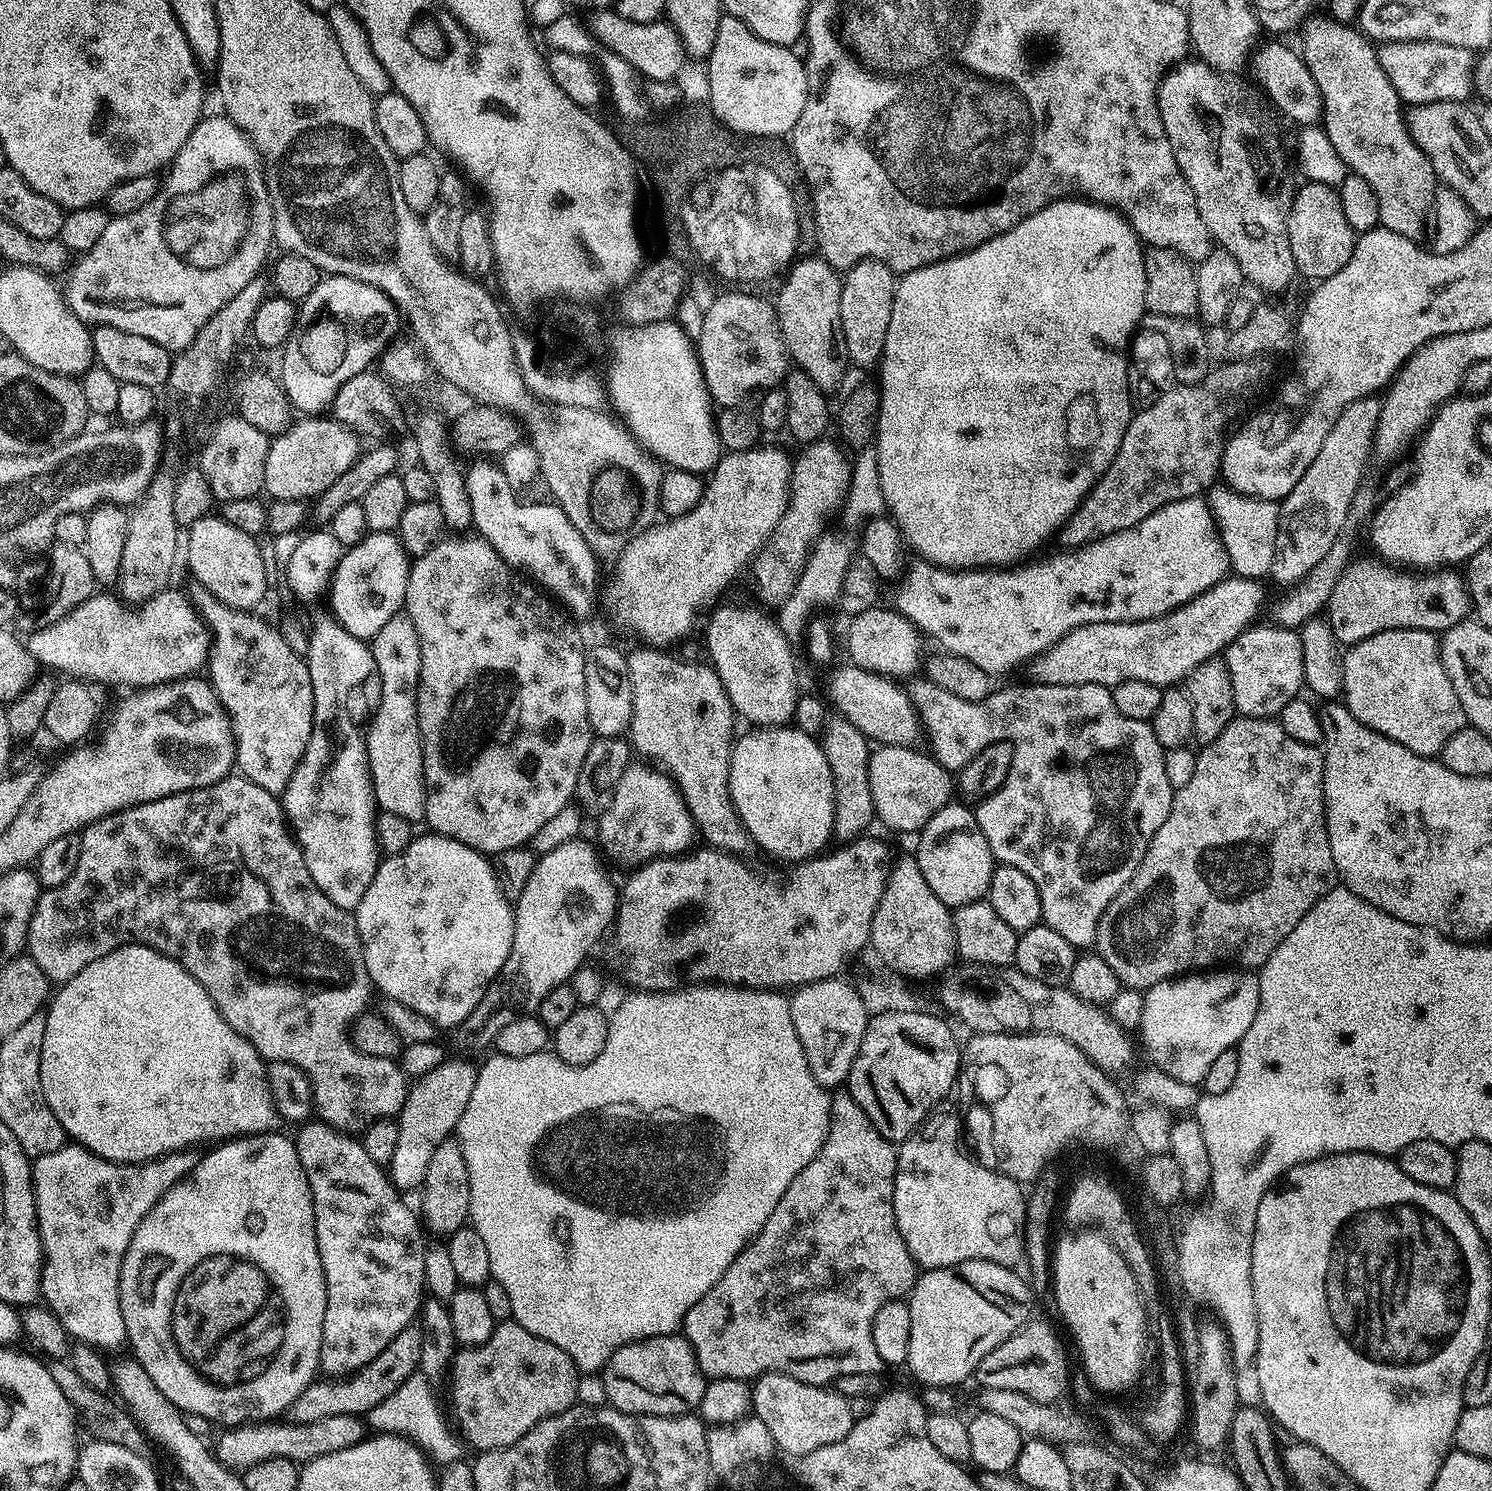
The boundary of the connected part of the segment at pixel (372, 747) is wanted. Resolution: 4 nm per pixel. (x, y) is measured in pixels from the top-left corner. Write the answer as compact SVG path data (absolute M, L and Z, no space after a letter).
M398 614L382 626L382 630L370 641L372 657L376 663L378 677L378 703L374 715L366 728L368 742L368 769L372 775L372 792L376 795L377 805L398 818L413 822L424 820L426 794L424 793L424 747L420 745L418 714L416 713L416 687L420 677L420 647L418 634L412 625L412 619L406 614Z

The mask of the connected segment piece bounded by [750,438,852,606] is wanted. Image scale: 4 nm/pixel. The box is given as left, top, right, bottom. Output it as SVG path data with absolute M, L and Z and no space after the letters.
M821 438L819 440L812 441L811 444L807 445L803 449L804 453L801 454L795 459L795 462L792 466L792 483L788 490L788 508L782 514L782 518L778 522L778 526L776 527L776 531L769 536L767 543L763 548L760 549L759 552L756 553L755 560L752 561L750 565L750 573L752 572L752 576L756 579L756 584L760 587L760 600L759 603L761 605L764 604L773 604L773 606L779 606L784 603L784 601L790 598L790 594L794 590L794 586L798 582L798 578L802 574L802 570L804 569L804 563L808 560L808 555L812 553L812 546L816 543L817 540L821 539L825 535L824 532L824 523L827 522L828 519L831 518L832 515L837 515L838 509L843 505L847 495L848 495L848 483L850 482L850 478L852 477L852 465L850 463L849 457L846 455L845 449L841 447L839 443L835 439L828 440L829 438Z

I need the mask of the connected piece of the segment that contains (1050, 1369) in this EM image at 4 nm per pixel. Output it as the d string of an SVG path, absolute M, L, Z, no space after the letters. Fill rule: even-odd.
M1025 1323L1023 1328L1019 1328L1006 1342L1002 1342L982 1362L978 1362L974 1373L974 1380L980 1383L981 1389L993 1388L994 1390L1018 1390L1018 1394L1026 1394L1043 1404L1050 1404L1059 1401L1059 1396L1066 1392L1069 1387L1070 1365L1064 1357L1064 1348L1060 1345L1060 1340L1056 1337L1056 1332L1048 1324Z

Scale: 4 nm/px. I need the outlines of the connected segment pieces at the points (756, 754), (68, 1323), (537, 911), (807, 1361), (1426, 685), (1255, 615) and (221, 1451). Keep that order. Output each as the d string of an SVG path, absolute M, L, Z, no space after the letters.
M760 726L748 731L752 732L735 741L732 761L728 767L730 794L740 821L744 823L744 829L759 847L761 844L770 855L777 856L780 860L803 862L823 853L829 847L828 840L833 839L836 795L830 762L826 762L821 741L795 726Z
M75 1142L65 1143L64 1147L54 1150L50 1154L42 1154L31 1161L32 1165L32 1189L36 1199L36 1228L40 1231L40 1241L44 1247L44 1270L40 1274L42 1300L52 1313L59 1318L62 1326L66 1326L69 1337L73 1341L82 1344L91 1344L97 1350L104 1348L125 1347L128 1335L126 1334L126 1322L122 1318L122 1306L120 1305L120 1271L122 1270L122 1258L130 1246L130 1238L134 1238L134 1230L150 1214L150 1210L175 1184L179 1184L191 1173L200 1161L201 1153L196 1150L183 1152L171 1152L168 1156L161 1156L158 1160L147 1160L145 1164L115 1164L98 1154L94 1154L88 1148Z
M577 838L570 842L564 842L560 846L556 846L554 850L543 853L535 861L532 868L532 874L530 878L527 879L526 886L518 893L514 902L513 912L515 914L515 930L514 942L511 943L510 954L507 955L506 962L503 964L500 975L497 979L493 980L490 987L487 988L487 992L483 995L482 1001L478 1002L478 1006L470 1012L469 1018L464 1019L460 1024L460 1027L455 1029L455 1032L453 1033L454 1042L457 1050L460 1051L457 1053L464 1056L475 1056L474 1054L487 1047L490 1048L495 1043L499 1031L502 1030L507 1023L513 1021L518 1015L531 1015L532 1013L535 1013L540 1007L542 998L546 997L554 986L567 983L572 978L575 971L585 963L585 960L587 959L585 957L601 938L606 928L608 927L609 929L611 924L615 921L616 910L619 907L619 893L617 892L617 889L614 890L614 886L602 866L602 862L604 863L604 860L601 853L597 850L597 847L593 843L591 845L584 841L584 838Z
M847 1090L833 1091L831 1097L832 1120L828 1123L828 1133L824 1139L824 1145L818 1150L816 1157L809 1162L806 1166L806 1170L802 1170L802 1174L798 1174L798 1178L794 1178L794 1182L790 1182L786 1194L782 1194L778 1206L774 1206L774 1214L770 1214L770 1218L766 1218L762 1230L743 1248L743 1250L741 1250L738 1254L738 1258L734 1258L734 1262L730 1262L726 1274L722 1274L722 1278L718 1278L718 1282L714 1286L710 1286L710 1290L706 1290L706 1294L702 1294L702 1298L698 1298L698 1302L694 1302L694 1306L690 1306L690 1310L686 1314L686 1318L682 1325L682 1335L692 1348L694 1358L700 1367L700 1373L708 1380L734 1378L735 1380L752 1382L755 1381L756 1377L765 1376L768 1372L781 1372L787 1376L794 1374L799 1380L808 1382L813 1378L820 1378L816 1376L829 1376L829 1378L835 1378L837 1376L845 1376L846 1374L870 1374L871 1372L880 1374L885 1371L886 1365L878 1358L878 1350L874 1350L874 1314L878 1314L878 1310L882 1310L882 1306L888 1300L905 1299L905 1297L911 1293L912 1287L915 1286L916 1277L918 1275L916 1259L910 1254L910 1250L906 1250L906 1242L902 1238L902 1234L898 1230L898 1222L894 1218L894 1178L896 1177L896 1154L898 1148L893 1141L882 1138L882 1134L878 1134L874 1122L870 1122L870 1118L866 1118L862 1106L858 1106L858 1102L854 1102L854 1098Z
M1413 628L1386 630L1351 645L1343 653L1342 663L1342 702L1350 710L1350 714L1354 714L1354 718L1358 718L1358 722L1362 722L1370 730L1406 746L1406 750L1414 750L1414 754L1419 756L1439 757L1446 742L1450 742L1450 738L1458 734L1458 730L1466 727L1462 702L1458 702L1458 694L1454 694L1454 686L1442 666L1437 633Z
M1235 574L1229 575L1215 584L1210 590L1203 592L1200 596L1195 596L1190 602L1183 604L1181 608L1175 608L1174 611L1166 613L1158 618L1150 618L1149 620L1139 620L1138 622L1104 622L1098 624L1087 624L1086 626L1078 626L1074 631L1067 632L1058 643L1052 644L1041 652L1039 656L1032 657L1027 665L1028 672L1033 676L1036 684L1057 684L1058 686L1078 686L1079 684L1100 684L1104 688L1113 688L1118 682L1130 682L1137 680L1138 682L1150 682L1151 684L1159 684L1161 686L1176 686L1181 682L1187 681L1189 674L1198 666L1202 666L1202 662L1207 660L1215 660L1223 653L1225 648L1230 646L1230 642L1234 642L1234 638L1238 638L1238 634L1242 634L1246 629L1253 627L1261 619L1260 611L1264 608L1264 588L1260 580L1248 580L1244 576Z
M334 1415L319 1419L317 1422L294 1423L286 1420L271 1420L237 1425L225 1429L217 1444L214 1444L214 1455L224 1467L243 1472L259 1462L269 1461L270 1458L283 1457L297 1464L305 1464L309 1460L344 1450L357 1445L367 1435L367 1427L363 1419L354 1415Z

